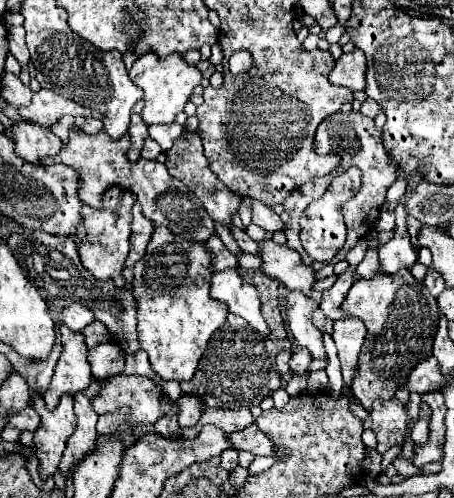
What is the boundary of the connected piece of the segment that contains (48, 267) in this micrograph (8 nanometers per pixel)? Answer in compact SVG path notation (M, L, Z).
M25 230L21 234L11 234L7 238L9 246L13 246L13 254L17 256L23 272L27 278L31 278L33 286L41 294L41 298L47 302L49 308L65 308L73 302L81 302L93 310L97 320L101 320L111 332L117 336L117 342L125 354L137 354L139 342L137 342L137 300L133 298L131 284L125 284L123 288L115 286L115 282L101 282L85 270L81 264L81 256L77 250L77 244L71 236L61 234L45 234L41 230Z

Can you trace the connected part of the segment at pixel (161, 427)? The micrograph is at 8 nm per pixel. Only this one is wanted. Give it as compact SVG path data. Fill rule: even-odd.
M171 414L171 416L161 416L157 422L155 422L155 432L157 434L163 434L165 438L177 438L179 436L179 422L177 422L177 414Z

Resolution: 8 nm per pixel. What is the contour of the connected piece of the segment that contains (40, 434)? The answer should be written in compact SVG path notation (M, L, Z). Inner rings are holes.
M63 394L55 410L47 410L43 398L31 398L31 406L41 416L41 424L33 432L33 442L39 458L41 478L47 478L53 476L53 472L57 470L65 452L67 438L73 434L77 426L77 418L73 412L73 396Z

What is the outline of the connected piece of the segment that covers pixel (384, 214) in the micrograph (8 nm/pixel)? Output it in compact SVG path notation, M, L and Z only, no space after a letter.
M382 210L377 221L376 230L381 231L390 231L395 226L395 214L387 210Z

